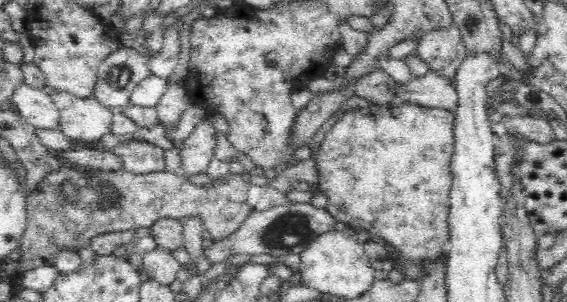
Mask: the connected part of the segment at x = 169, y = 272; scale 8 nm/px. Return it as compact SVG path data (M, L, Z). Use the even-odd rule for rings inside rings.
M163 248L151 252L142 253L143 263L140 266L145 278L159 281L161 284L169 286L176 279L176 274L182 267L175 258L172 258Z

